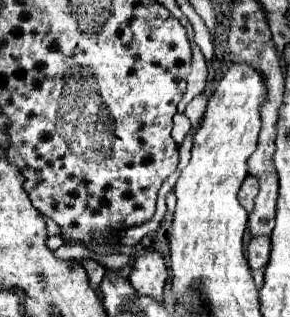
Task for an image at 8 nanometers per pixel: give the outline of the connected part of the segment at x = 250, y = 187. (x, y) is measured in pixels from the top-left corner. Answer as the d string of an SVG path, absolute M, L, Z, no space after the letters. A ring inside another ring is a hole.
M248 175L246 181L244 181L244 185L242 185L242 189L240 189L240 193L238 193L238 199L240 199L242 207L244 207L248 213L254 209L254 199L256 199L256 195L258 195L258 179L252 177L252 175Z

